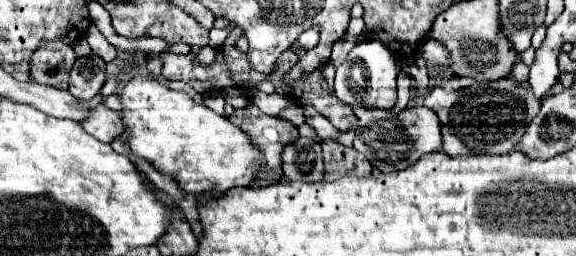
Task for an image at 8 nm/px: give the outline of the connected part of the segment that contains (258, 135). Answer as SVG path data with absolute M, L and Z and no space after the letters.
M248 105L246 109L236 109L230 117L234 125L238 125L252 143L264 153L268 171L258 173L256 185L270 185L282 179L282 163L280 153L282 149L298 139L298 131L290 121L264 115L256 105Z

